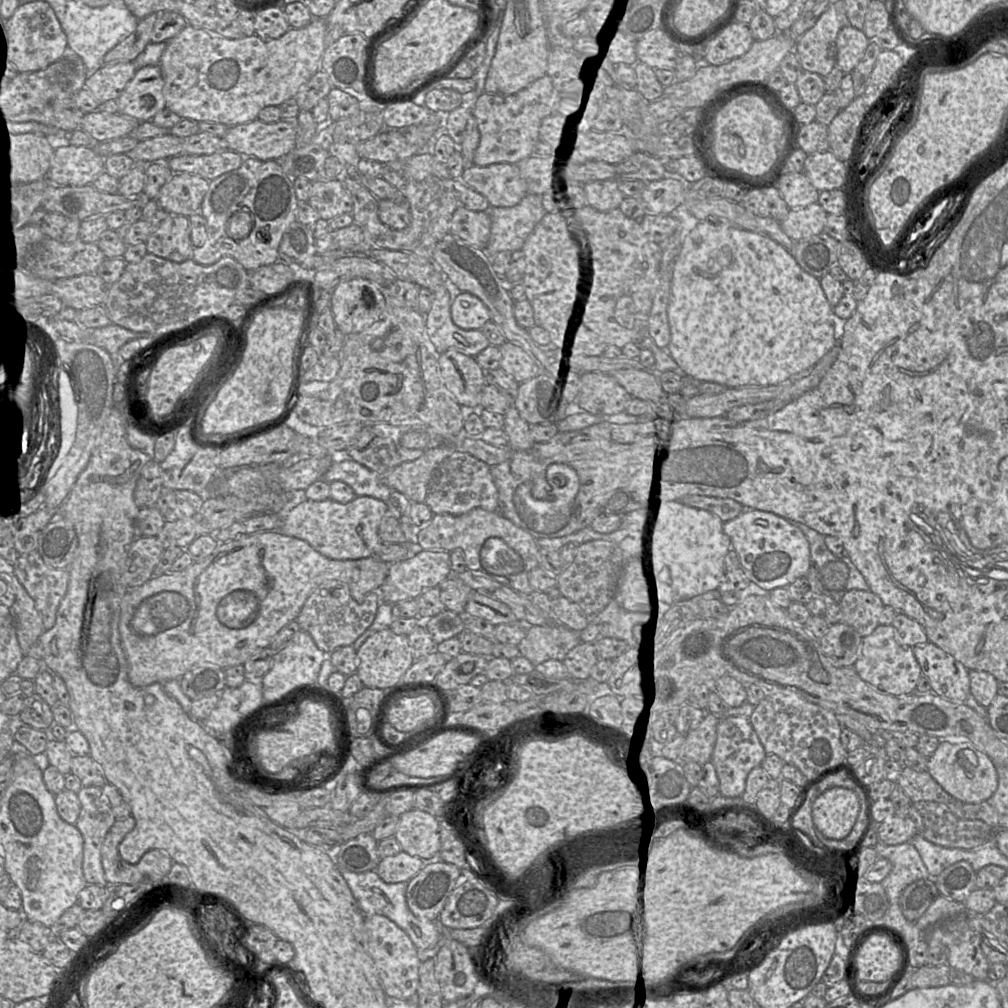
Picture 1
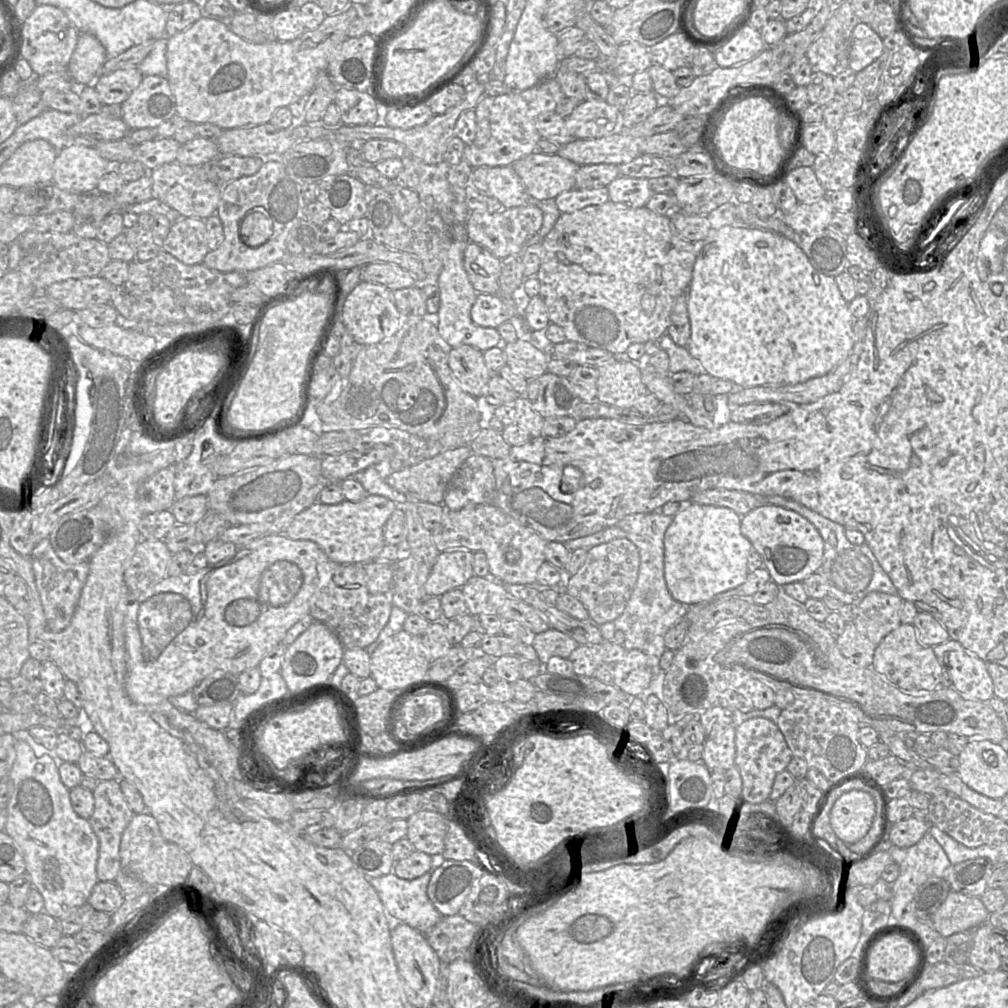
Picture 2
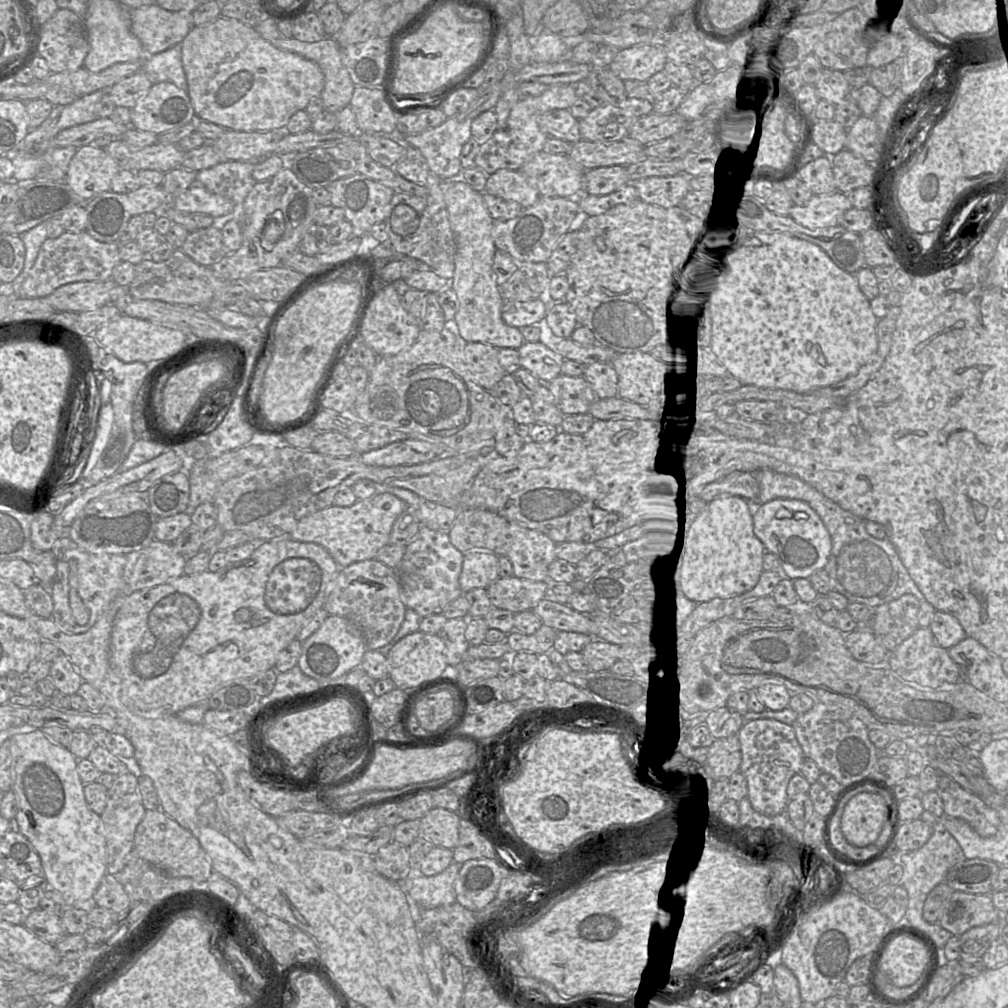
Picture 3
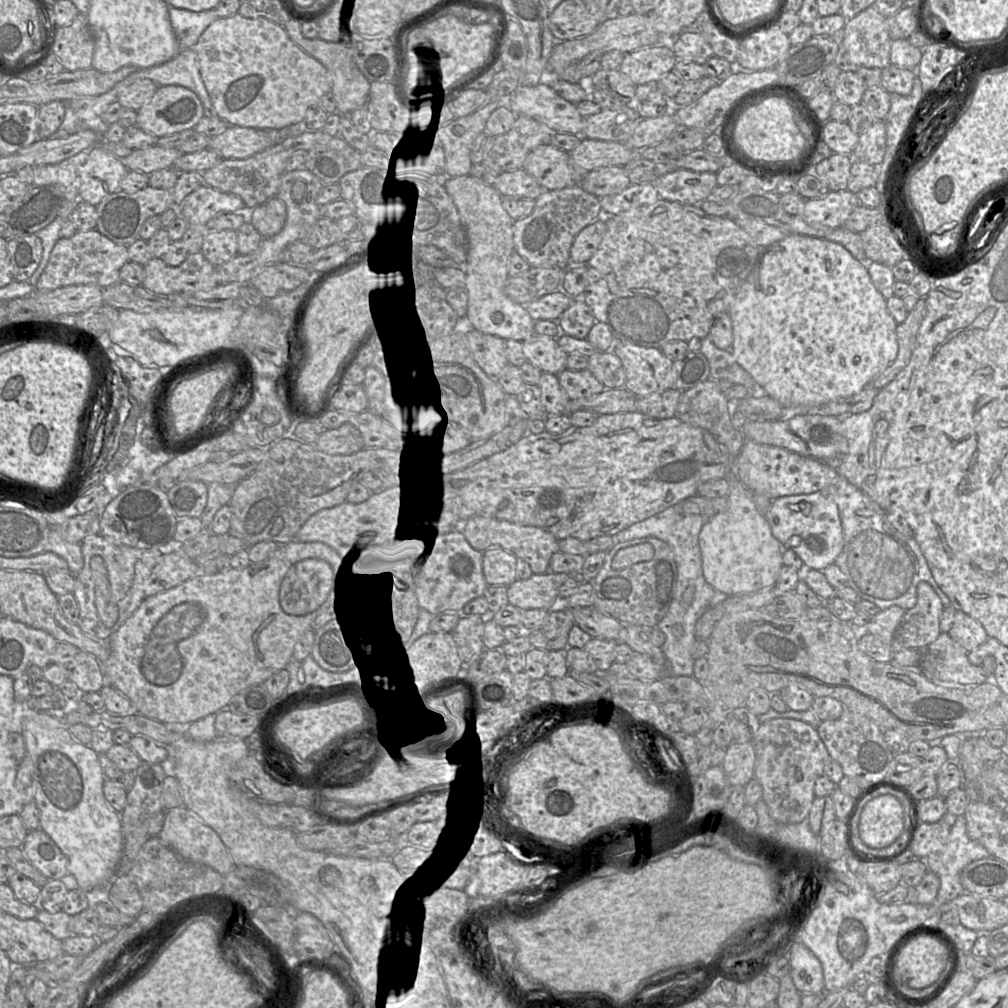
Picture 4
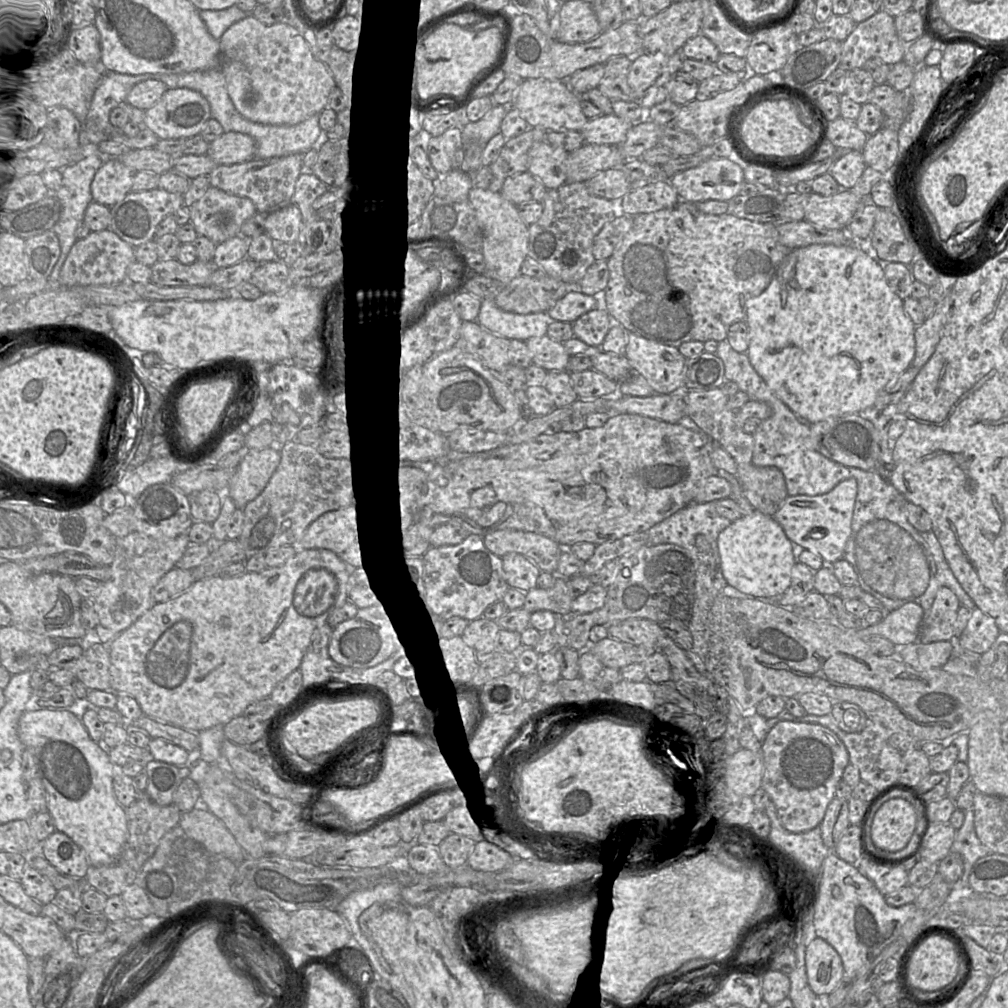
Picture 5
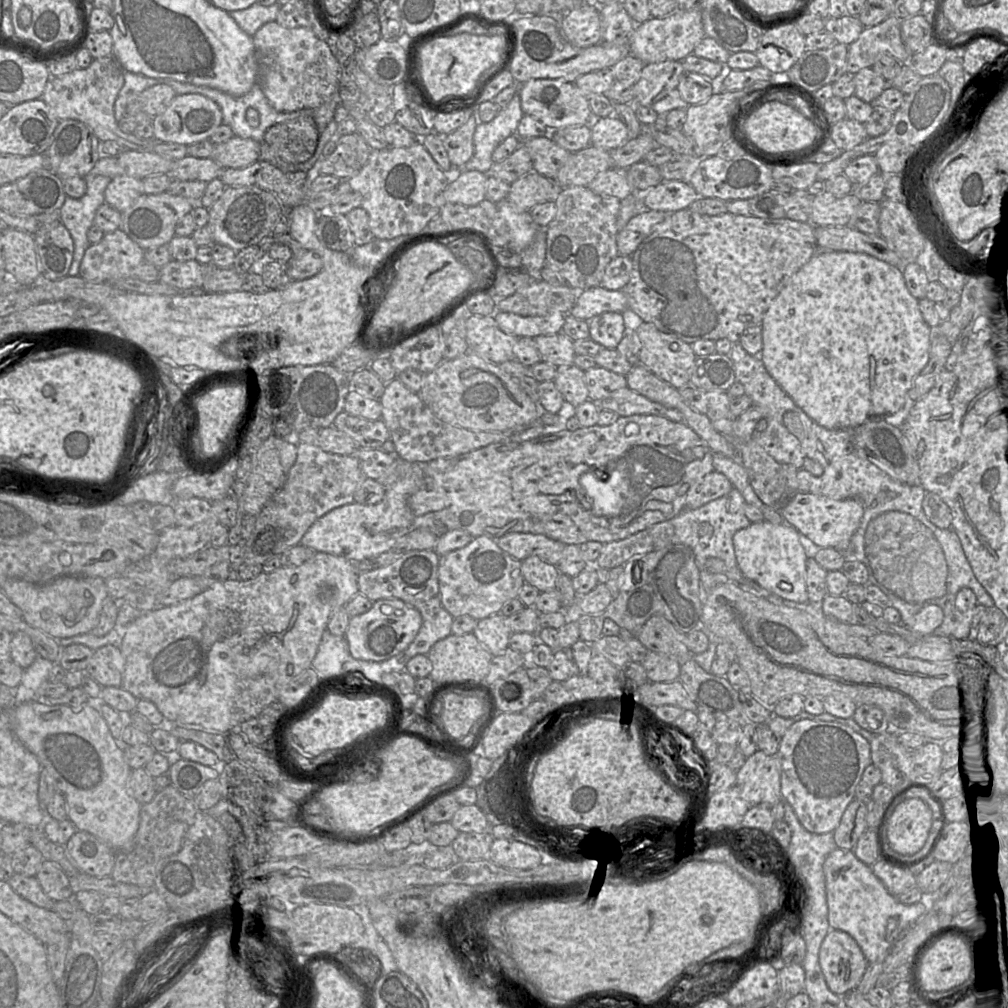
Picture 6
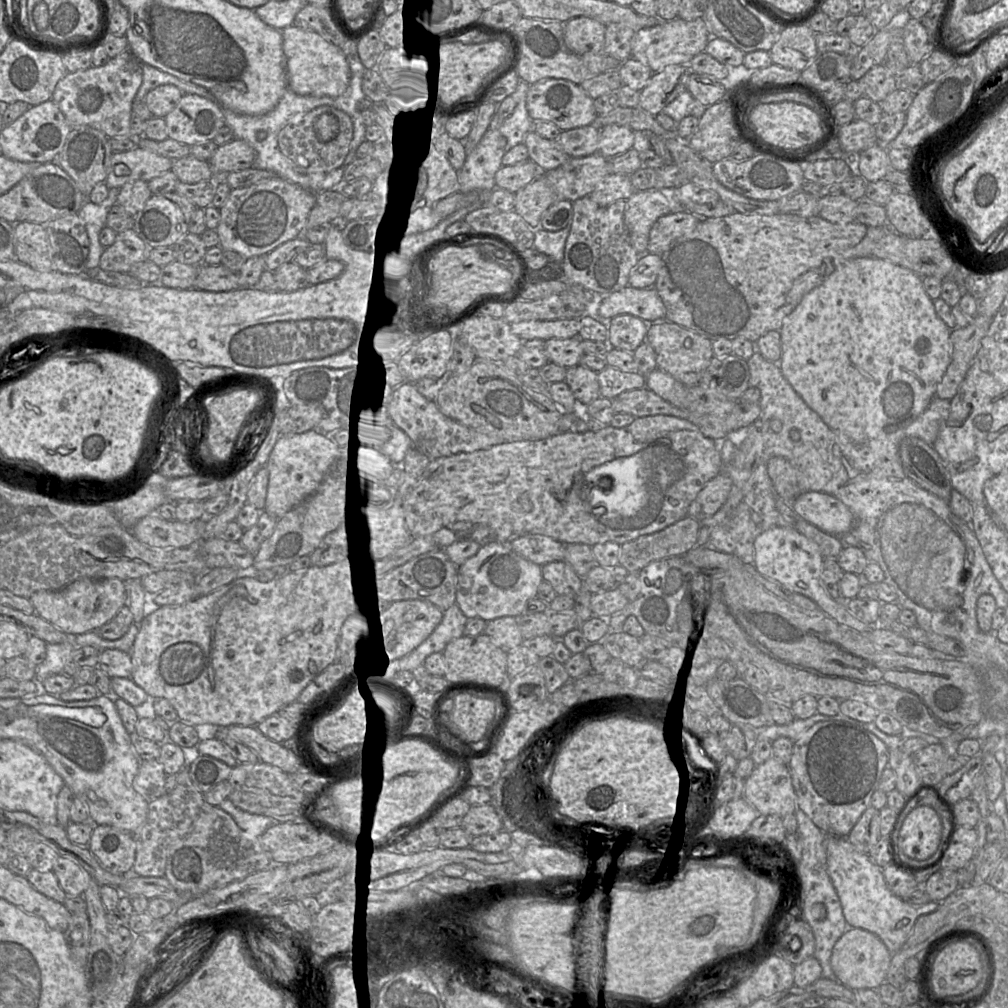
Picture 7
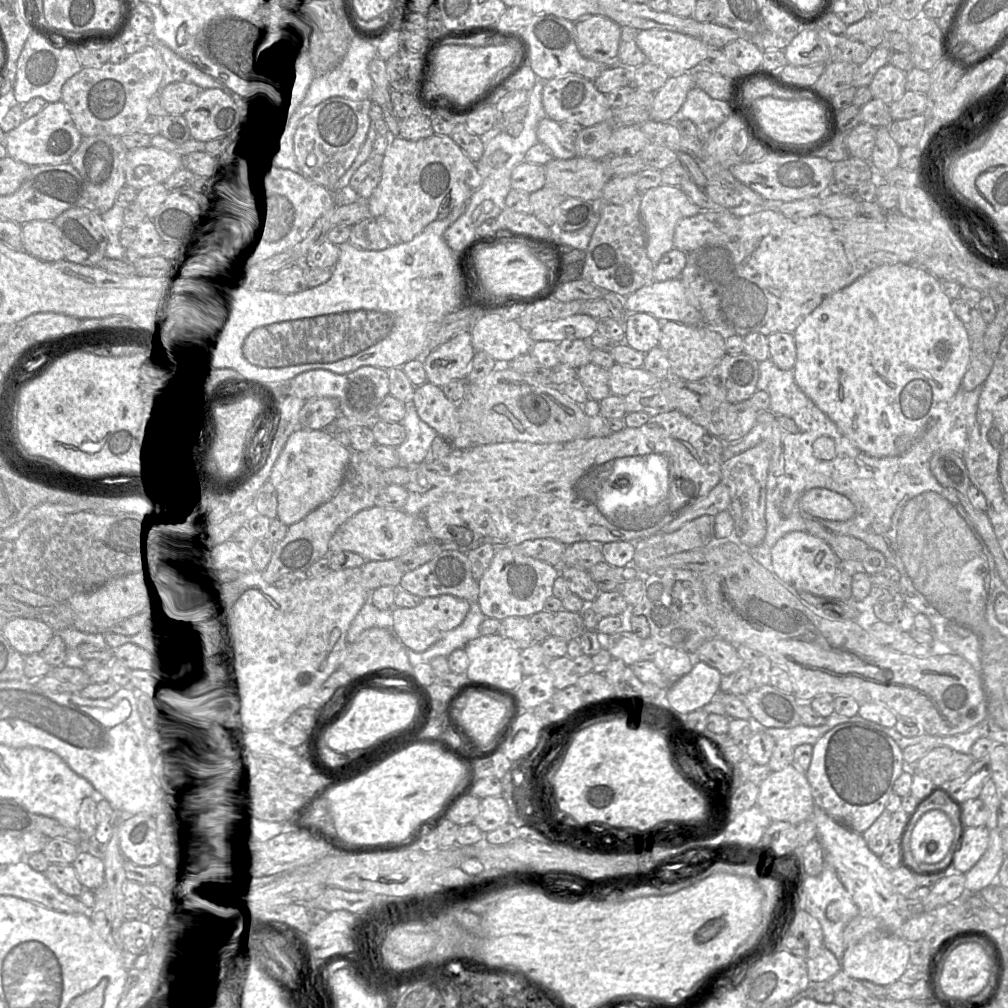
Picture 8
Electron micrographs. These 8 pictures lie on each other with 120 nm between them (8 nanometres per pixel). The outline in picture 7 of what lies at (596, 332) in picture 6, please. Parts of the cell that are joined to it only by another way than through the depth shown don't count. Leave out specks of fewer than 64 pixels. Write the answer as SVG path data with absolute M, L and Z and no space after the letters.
M618 315L609 320L610 347L633 353L646 340L649 324L644 320L628 315Z

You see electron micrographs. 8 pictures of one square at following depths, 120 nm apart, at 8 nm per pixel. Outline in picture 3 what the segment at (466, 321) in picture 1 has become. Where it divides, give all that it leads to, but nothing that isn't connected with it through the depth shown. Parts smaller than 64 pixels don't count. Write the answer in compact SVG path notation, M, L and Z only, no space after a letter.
M540 298L520 302L504 300L501 316L505 324L522 328L543 320L548 312L548 304Z

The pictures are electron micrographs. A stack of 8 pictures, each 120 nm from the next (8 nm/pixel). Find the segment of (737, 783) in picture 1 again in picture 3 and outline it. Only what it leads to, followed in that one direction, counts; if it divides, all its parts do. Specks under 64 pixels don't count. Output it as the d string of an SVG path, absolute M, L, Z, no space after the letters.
M774 719L745 721L737 735L741 752L739 771L746 779L746 798L757 812L764 815L775 816L785 812L788 783L793 775L799 773L805 759L792 725Z

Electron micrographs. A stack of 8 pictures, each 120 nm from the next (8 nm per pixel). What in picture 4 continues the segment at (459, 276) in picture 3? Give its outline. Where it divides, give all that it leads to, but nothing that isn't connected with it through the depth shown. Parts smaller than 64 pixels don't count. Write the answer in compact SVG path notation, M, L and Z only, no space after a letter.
M470 175L448 178L442 184L458 209L467 235L466 318L472 329L504 341L514 340L522 343L530 339L535 335L535 321L524 306L514 303L504 293L504 286L509 278L509 260L515 252L515 221L503 207L503 196L494 186L489 186Z

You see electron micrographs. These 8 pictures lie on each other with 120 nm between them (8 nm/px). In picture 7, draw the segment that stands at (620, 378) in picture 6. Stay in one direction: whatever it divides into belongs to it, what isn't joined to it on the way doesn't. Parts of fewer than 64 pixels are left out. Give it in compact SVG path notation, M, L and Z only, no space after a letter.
M608 365L598 372L598 382L600 397L613 399L625 391L644 388L646 377L638 371L625 372Z

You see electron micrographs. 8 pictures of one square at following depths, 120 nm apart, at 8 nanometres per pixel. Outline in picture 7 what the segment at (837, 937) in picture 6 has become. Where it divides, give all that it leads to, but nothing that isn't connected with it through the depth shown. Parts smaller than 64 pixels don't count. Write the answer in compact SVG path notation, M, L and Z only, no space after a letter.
M849 928L833 947L830 965L834 978L852 990L877 989L887 979L892 953L873 933Z

